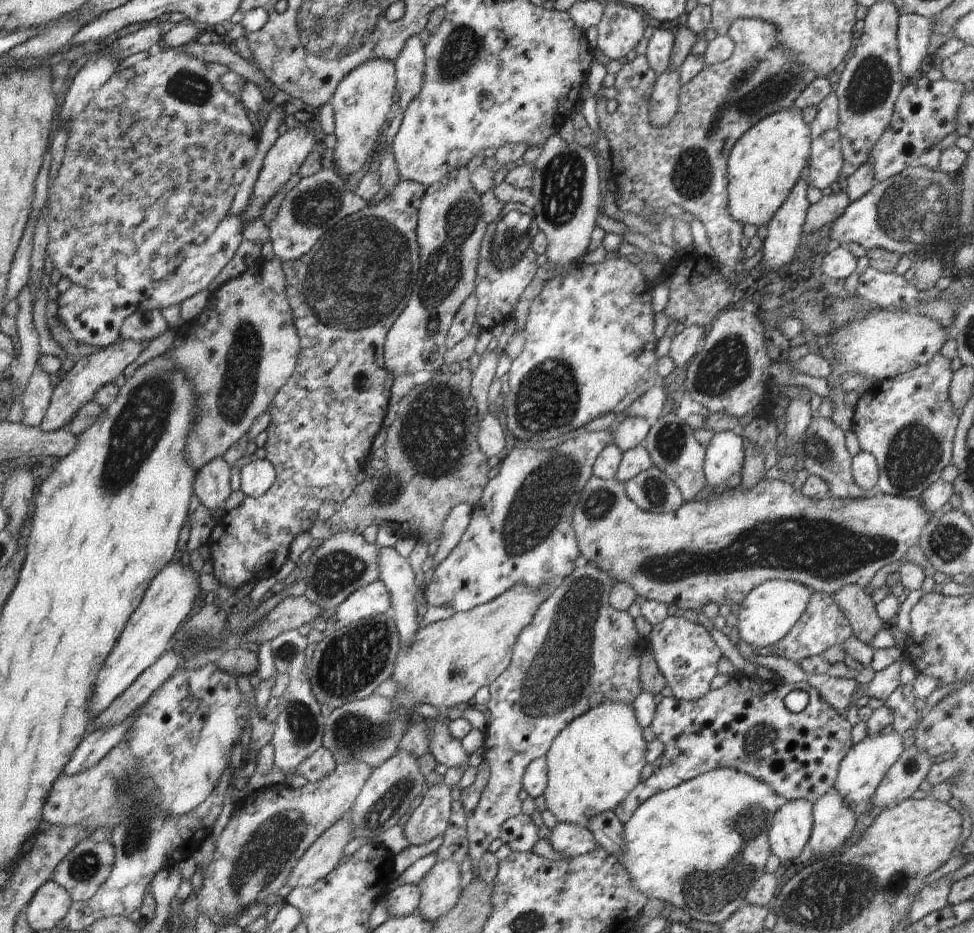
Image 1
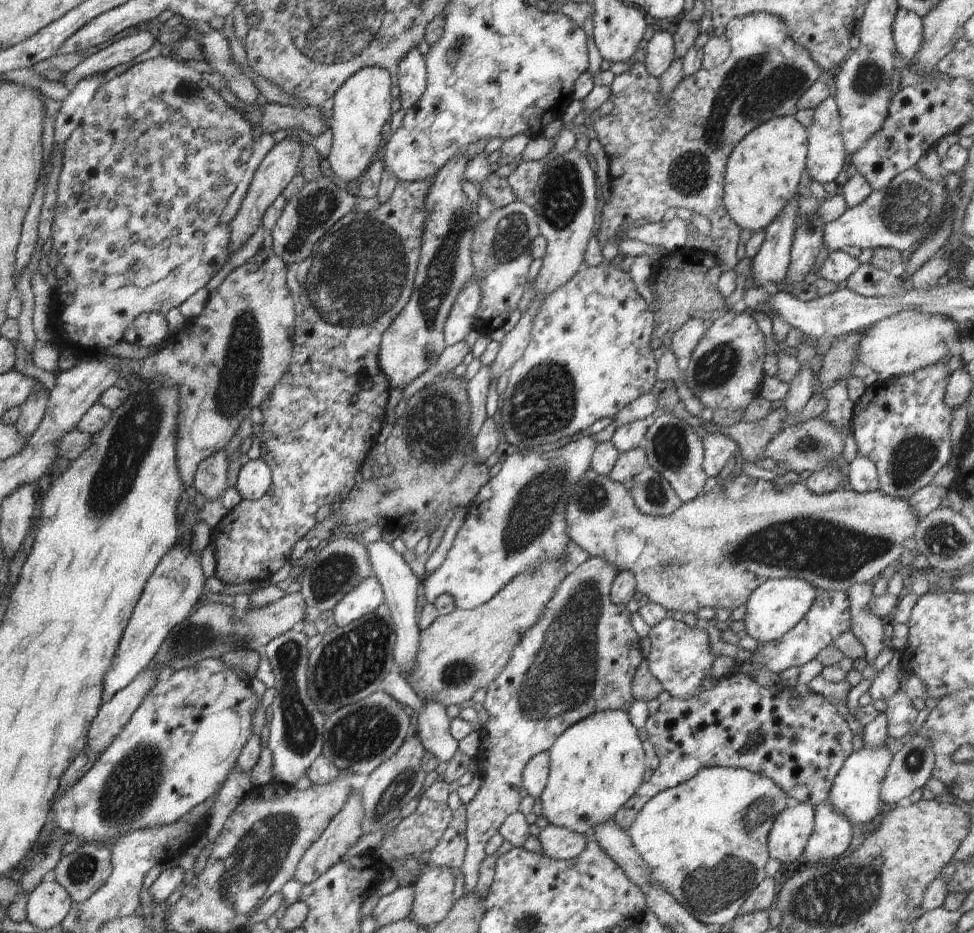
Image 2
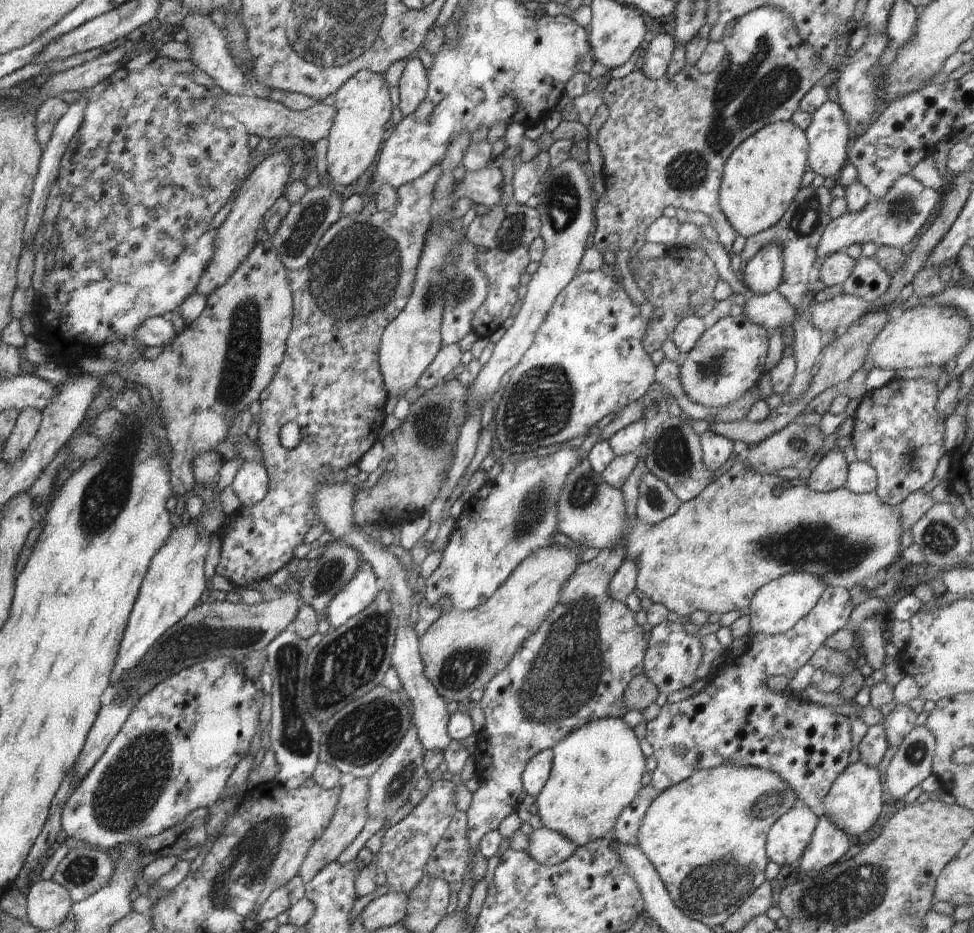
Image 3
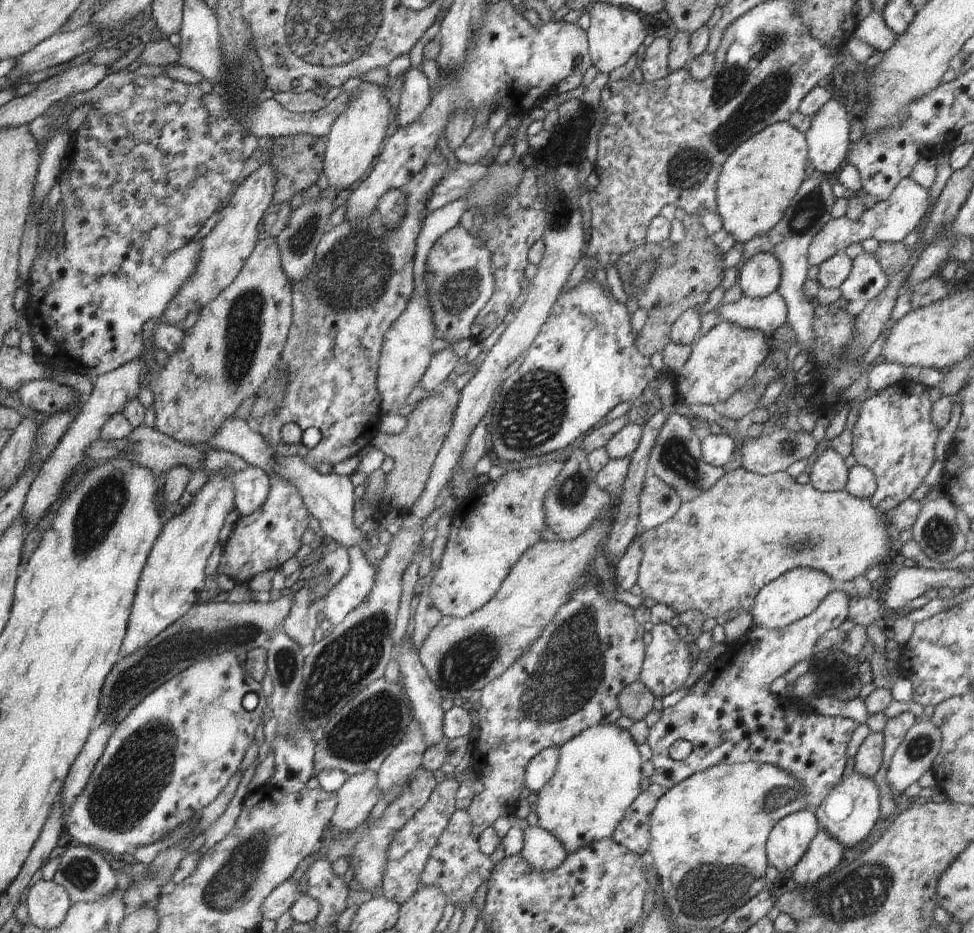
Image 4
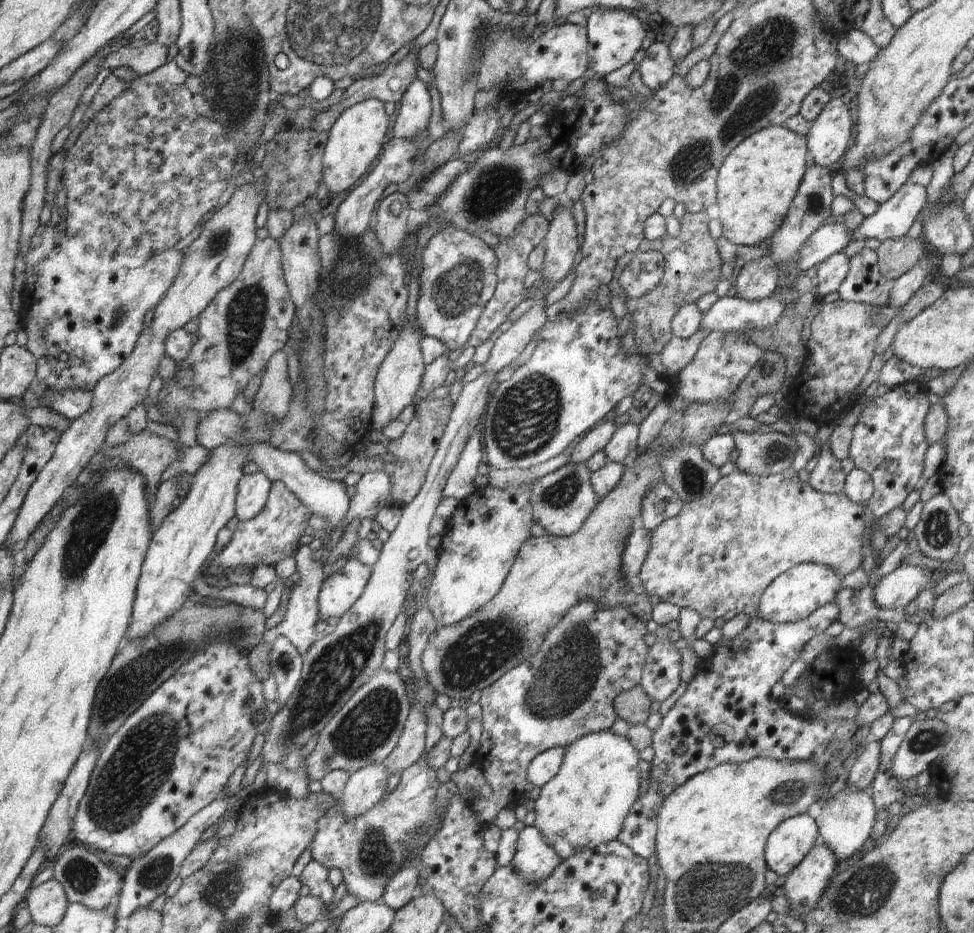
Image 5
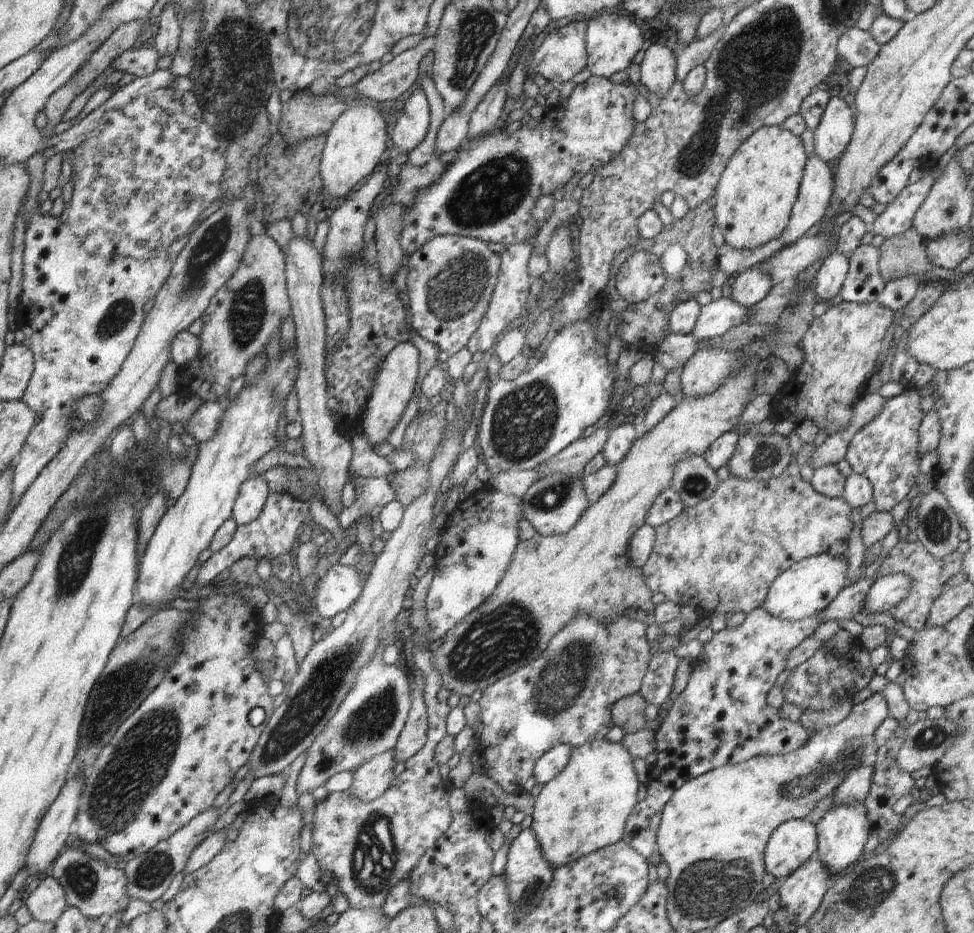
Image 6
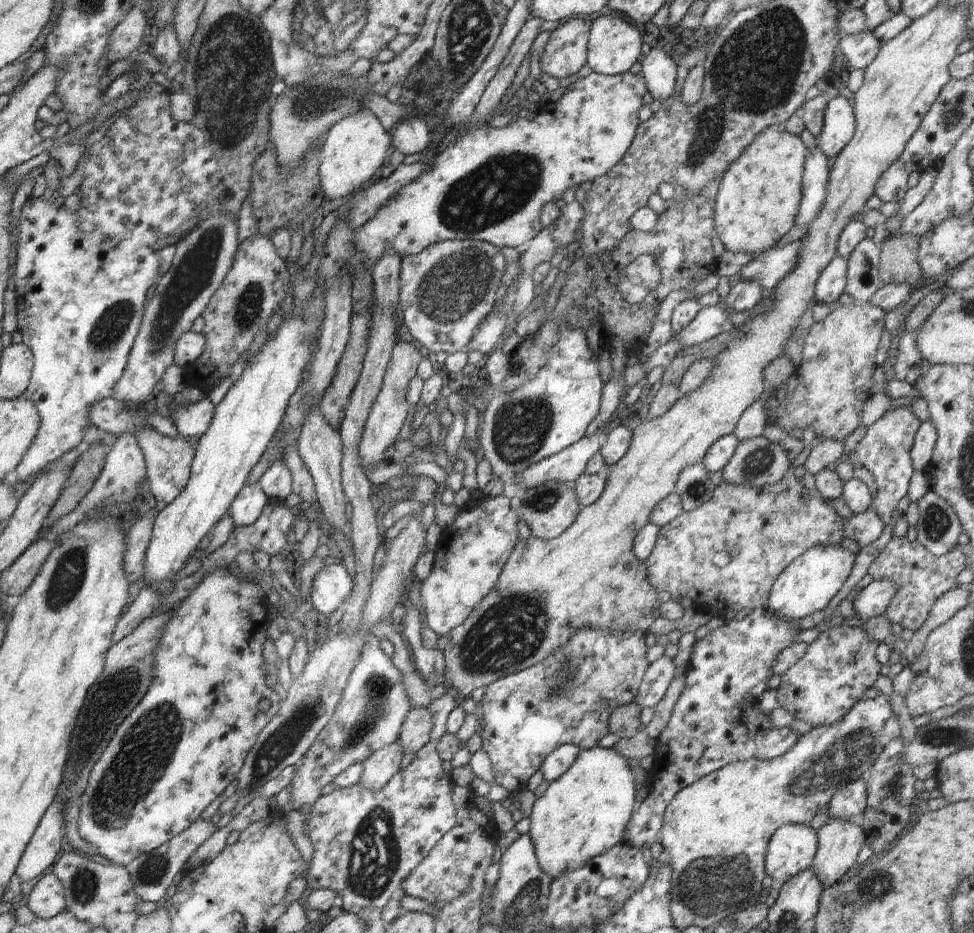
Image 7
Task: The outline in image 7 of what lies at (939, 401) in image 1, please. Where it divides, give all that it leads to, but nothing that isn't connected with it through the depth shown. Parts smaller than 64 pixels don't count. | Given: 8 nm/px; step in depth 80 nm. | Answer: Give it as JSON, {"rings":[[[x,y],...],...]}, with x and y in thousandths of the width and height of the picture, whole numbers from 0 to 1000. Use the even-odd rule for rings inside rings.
{"rings":[[[916,435],[900,452],[891,459],[889,465],[881,474],[872,489],[873,496],[886,499],[897,511],[899,532],[894,546],[910,561],[914,559],[916,550],[921,547],[922,539],[932,531],[934,514],[938,508],[934,482],[938,476],[940,463],[945,459],[945,449],[938,445],[935,435]]]}

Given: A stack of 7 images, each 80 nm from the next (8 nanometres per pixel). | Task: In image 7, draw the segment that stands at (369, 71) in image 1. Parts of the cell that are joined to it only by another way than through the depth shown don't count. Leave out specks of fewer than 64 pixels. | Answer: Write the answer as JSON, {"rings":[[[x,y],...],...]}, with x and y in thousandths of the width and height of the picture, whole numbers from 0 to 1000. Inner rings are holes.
{"rings":[[[378,117],[351,126],[337,141],[328,178],[328,195],[335,213],[357,212],[393,186],[393,176],[398,167],[401,148],[388,126]]]}

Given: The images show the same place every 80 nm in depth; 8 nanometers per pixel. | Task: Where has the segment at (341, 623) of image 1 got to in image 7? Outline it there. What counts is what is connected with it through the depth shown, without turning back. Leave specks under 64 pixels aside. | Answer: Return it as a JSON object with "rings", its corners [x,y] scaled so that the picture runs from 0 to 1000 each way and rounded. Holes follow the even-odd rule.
{"rings":[[[351,603],[333,607],[320,624],[318,644],[322,655],[339,661],[357,645],[363,629],[364,620],[359,617]]]}

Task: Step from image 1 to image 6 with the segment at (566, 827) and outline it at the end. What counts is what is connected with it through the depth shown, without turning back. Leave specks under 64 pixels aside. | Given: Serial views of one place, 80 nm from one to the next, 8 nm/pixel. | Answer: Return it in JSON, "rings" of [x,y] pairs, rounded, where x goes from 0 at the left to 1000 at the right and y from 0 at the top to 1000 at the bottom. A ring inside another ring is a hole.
{"rings":[[[543,887],[536,890],[534,894],[523,905],[521,926],[517,930],[520,950],[523,952],[522,962],[524,969],[530,973],[534,981],[542,977],[544,973],[550,973],[554,969],[555,957],[563,952],[568,941],[569,929],[563,926],[556,917],[556,909],[552,905],[552,898],[548,890]]]}

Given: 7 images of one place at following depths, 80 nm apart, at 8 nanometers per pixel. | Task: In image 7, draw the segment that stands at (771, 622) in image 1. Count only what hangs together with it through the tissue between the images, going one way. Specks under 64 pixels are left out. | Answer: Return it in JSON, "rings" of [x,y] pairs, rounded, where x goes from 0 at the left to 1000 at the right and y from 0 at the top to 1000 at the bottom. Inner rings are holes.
{"rings":[[[863,583],[834,585],[821,598],[817,598],[800,620],[797,620],[789,639],[787,652],[797,661],[812,665],[846,655],[873,617],[877,606],[877,594],[866,587]]]}

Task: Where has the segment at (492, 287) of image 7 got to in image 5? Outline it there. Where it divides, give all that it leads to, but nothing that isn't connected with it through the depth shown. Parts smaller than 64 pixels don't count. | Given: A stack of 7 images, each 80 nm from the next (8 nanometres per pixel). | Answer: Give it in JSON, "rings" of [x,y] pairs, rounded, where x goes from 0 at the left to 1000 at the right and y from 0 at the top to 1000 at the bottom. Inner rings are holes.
{"rings":[[[464,242],[452,245],[444,252],[438,264],[430,270],[431,317],[427,328],[427,343],[436,360],[453,364],[461,377],[472,375],[480,367],[486,352],[496,335],[498,326],[505,319],[510,305],[510,274],[495,256],[489,252],[470,247]]]}

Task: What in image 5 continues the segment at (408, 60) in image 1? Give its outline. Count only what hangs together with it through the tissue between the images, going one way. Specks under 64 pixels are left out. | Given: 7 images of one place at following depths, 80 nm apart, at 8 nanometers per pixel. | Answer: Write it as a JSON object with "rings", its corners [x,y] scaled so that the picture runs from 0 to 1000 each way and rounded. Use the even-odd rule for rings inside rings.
{"rings":[[[425,85],[417,95],[403,137],[405,148],[424,149],[439,135],[443,124],[441,100],[436,90]]]}

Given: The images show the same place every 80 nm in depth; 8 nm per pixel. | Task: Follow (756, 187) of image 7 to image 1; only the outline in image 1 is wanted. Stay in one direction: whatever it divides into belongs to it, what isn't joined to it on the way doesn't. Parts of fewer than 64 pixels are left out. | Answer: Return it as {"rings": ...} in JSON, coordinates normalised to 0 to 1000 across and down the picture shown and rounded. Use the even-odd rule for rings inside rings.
{"rings":[[[817,111],[782,126],[758,148],[746,173],[747,224],[752,234],[762,241],[789,240],[831,175],[833,152],[832,135],[823,128],[823,118]]]}

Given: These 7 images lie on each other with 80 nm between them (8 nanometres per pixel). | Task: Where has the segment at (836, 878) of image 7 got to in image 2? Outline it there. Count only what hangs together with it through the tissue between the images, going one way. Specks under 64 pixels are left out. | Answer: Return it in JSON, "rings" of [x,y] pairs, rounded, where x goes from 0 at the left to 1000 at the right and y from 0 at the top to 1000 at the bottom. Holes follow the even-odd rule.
{"rings":[[[911,796],[902,803],[886,800],[881,806],[876,806],[856,833],[849,861],[860,872],[868,875],[874,884],[893,881],[899,872],[908,868],[906,867],[908,862],[905,857],[905,840],[916,814]]]}

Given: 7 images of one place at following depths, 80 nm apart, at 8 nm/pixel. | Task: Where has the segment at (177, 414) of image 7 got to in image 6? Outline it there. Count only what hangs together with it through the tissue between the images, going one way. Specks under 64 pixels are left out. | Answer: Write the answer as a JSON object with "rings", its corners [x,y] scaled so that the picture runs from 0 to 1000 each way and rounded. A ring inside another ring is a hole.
{"rings":[[[209,430],[188,457],[189,463],[194,463],[203,472],[203,476],[218,469],[231,435],[224,430]]]}

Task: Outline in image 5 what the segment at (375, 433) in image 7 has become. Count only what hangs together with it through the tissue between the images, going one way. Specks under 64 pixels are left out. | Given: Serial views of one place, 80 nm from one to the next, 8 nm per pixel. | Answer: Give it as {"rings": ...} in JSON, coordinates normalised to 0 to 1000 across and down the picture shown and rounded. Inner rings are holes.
{"rings":[[[418,343],[416,349],[408,360],[408,363],[402,370],[402,373],[397,377],[394,388],[390,391],[385,405],[385,421],[384,435],[381,442],[381,459],[380,461],[392,462],[395,457],[398,457],[418,435],[426,433],[432,424],[432,407],[436,400],[435,384],[431,374],[431,362],[435,361],[434,354],[428,349],[421,348]]]}

